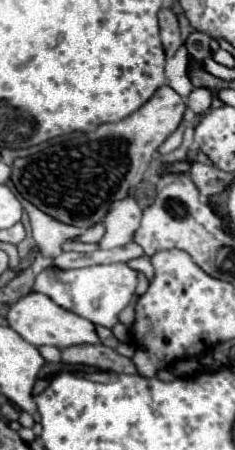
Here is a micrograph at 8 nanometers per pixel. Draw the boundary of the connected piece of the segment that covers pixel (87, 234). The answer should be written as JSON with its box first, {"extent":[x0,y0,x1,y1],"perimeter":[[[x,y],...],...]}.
{"extent":[74,222,106,244],"perimeter":[[[98,222],[98,224],[94,224],[94,226],[86,228],[86,230],[84,230],[84,232],[80,234],[80,236],[76,236],[76,238],[74,238],[74,242],[86,242],[86,244],[98,244],[98,242],[102,240],[104,232],[106,232],[104,224],[102,224],[102,222]]]}

